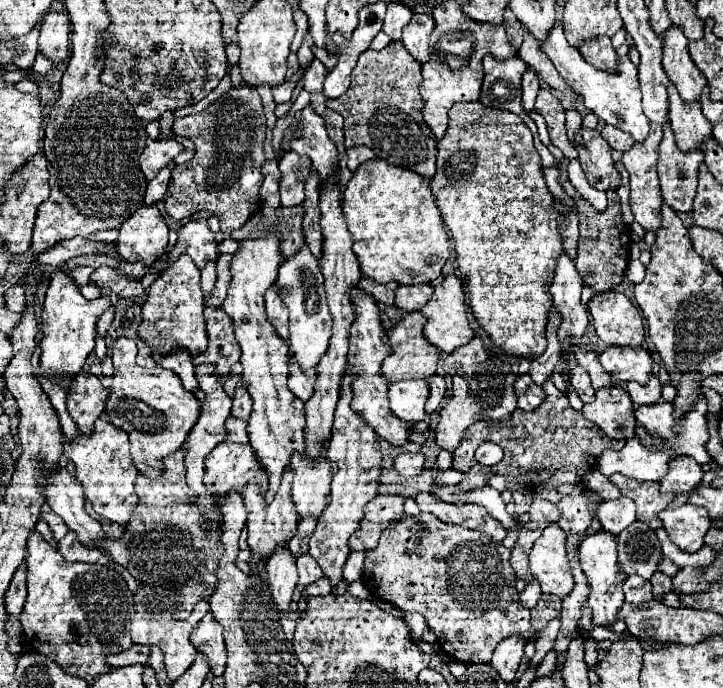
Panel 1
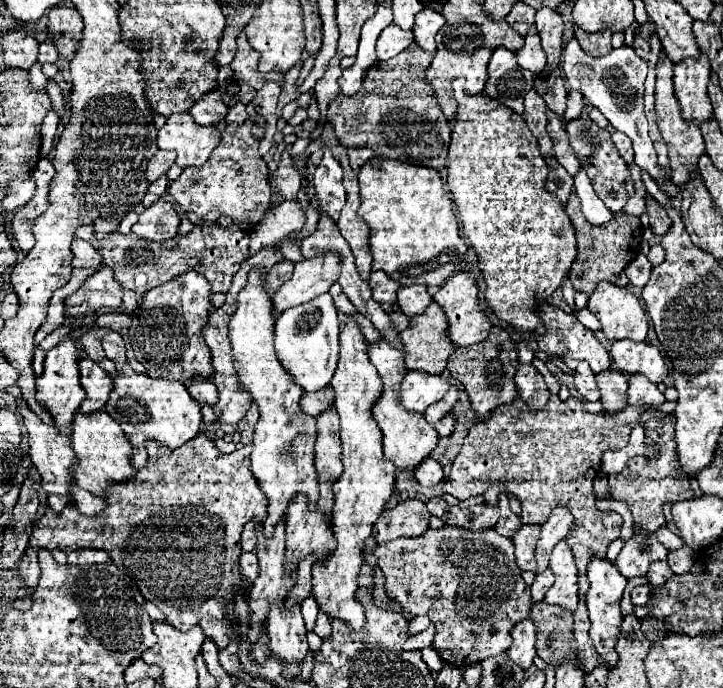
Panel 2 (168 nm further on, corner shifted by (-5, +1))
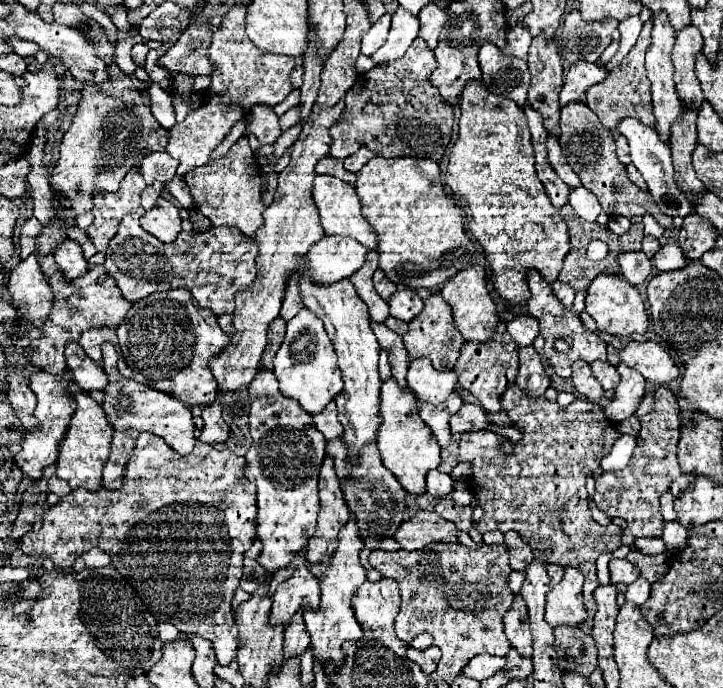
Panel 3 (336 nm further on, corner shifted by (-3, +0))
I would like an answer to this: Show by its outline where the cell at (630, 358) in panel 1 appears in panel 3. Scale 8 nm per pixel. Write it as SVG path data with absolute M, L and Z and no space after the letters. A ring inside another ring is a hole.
M631 340L625 348L619 350L619 360L641 372L649 382L657 386L669 384L679 376L679 368L657 342Z

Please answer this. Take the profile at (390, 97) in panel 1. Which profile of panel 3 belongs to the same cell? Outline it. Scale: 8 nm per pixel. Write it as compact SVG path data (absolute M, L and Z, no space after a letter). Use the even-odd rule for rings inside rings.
M415 38L407 54L399 60L373 66L361 74L345 96L345 110L337 124L329 128L333 138L331 156L347 158L357 148L367 146L383 158L431 158L441 160L453 130L453 108L429 82L435 70L435 56L423 38Z

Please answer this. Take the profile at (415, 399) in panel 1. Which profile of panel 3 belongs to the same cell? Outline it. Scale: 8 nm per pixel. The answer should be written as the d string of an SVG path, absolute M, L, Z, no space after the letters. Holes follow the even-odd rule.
M419 358L419 360L411 360L409 364L407 384L415 392L419 402L441 404L455 390L457 374L453 370L439 372L431 366L429 360Z

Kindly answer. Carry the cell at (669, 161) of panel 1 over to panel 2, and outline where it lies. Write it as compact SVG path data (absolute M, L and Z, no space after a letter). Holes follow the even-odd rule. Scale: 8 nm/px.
M665 51L659 53L659 61L657 61L655 69L657 69L657 83L655 83L657 127L659 127L661 137L667 143L667 149L669 149L669 165L671 165L671 171L673 171L673 181L675 181L675 185L683 185L683 183L689 181L689 175L697 169L699 155L705 151L705 141L701 137L701 129L695 123L685 121L683 115L681 115L679 101L673 93L673 63L665 55Z

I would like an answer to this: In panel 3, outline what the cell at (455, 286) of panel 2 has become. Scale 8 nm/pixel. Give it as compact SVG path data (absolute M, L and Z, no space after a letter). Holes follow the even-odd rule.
M471 266L471 268L457 272L453 278L449 278L445 282L445 286L441 288L441 296L451 306L453 316L455 316L455 328L461 332L461 336L465 340L487 342L487 338L495 334L499 316L497 316L495 304L489 296L487 284L485 284L485 268L483 266Z

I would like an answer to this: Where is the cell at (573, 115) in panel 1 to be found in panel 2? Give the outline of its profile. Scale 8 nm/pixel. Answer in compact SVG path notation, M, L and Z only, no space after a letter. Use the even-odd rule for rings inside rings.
M571 89L569 95L567 95L567 111L565 111L565 119L571 121L571 119L579 117L579 115L583 113L585 105L587 105L587 103L585 103L585 97L583 97L579 91Z

